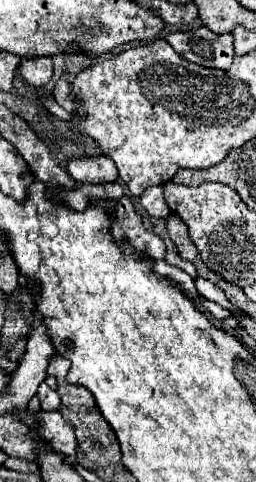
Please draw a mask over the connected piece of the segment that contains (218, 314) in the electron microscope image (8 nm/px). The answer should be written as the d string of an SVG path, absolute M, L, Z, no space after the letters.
M200 296L200 298L196 298L196 302L202 306L202 312L210 314L210 316L212 316L212 318L216 318L216 320L222 320L224 316L230 316L226 308L222 308L222 306L218 306L216 302L210 302L210 300L202 298L202 296Z

